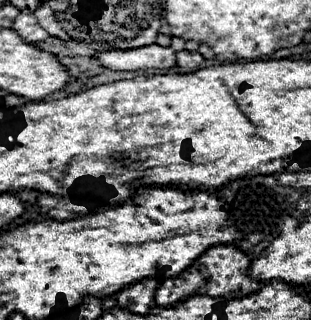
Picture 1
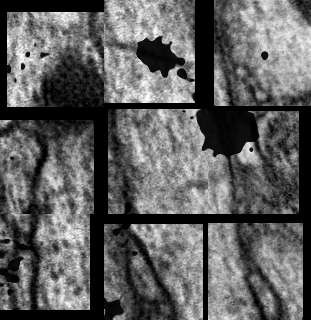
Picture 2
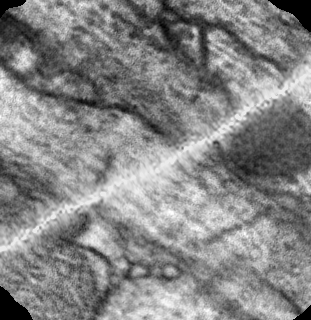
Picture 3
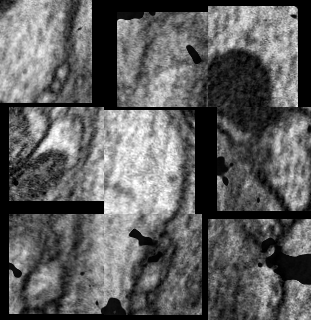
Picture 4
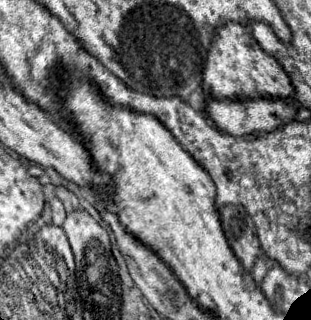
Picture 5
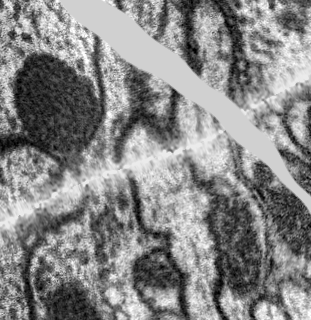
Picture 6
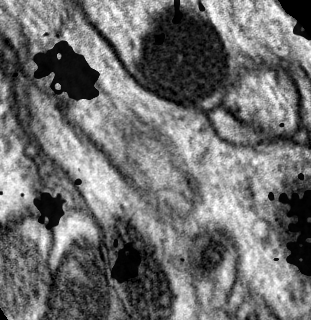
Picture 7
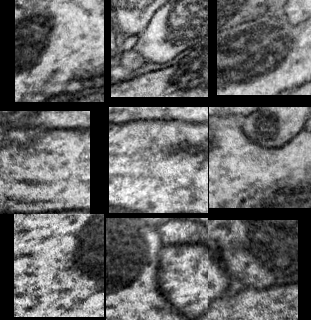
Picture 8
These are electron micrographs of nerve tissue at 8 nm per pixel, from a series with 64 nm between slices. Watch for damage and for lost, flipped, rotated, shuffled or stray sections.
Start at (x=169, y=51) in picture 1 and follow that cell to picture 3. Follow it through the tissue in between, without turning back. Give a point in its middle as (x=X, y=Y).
(x=82, y=225)

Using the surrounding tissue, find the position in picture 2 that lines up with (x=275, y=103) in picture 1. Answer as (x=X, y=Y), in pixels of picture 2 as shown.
(x=152, y=23)

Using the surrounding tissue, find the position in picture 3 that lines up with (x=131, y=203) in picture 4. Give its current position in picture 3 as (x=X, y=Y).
(x=104, y=146)

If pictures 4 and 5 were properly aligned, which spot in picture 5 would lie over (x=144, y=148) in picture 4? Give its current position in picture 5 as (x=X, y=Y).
(x=144, y=153)

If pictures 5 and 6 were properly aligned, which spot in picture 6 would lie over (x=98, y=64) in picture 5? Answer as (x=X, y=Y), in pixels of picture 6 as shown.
(x=100, y=70)

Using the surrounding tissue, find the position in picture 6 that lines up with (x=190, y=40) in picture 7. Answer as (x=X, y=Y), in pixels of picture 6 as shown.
(x=41, y=97)

